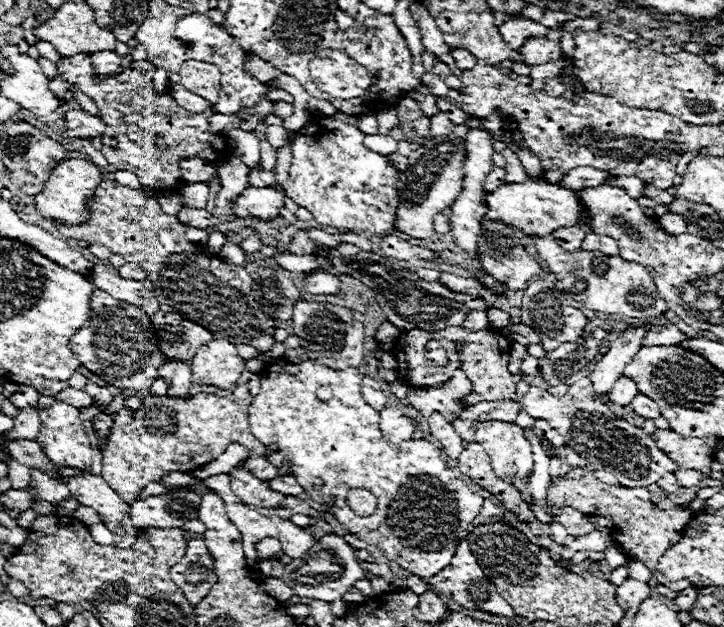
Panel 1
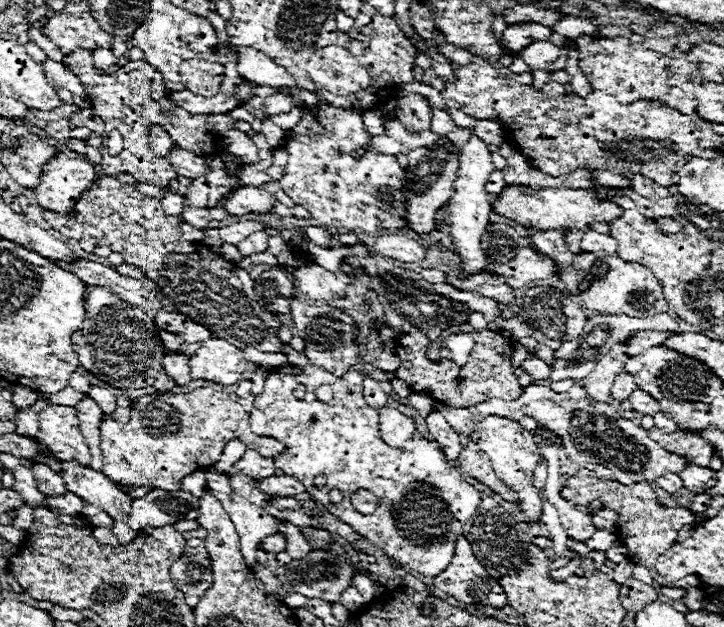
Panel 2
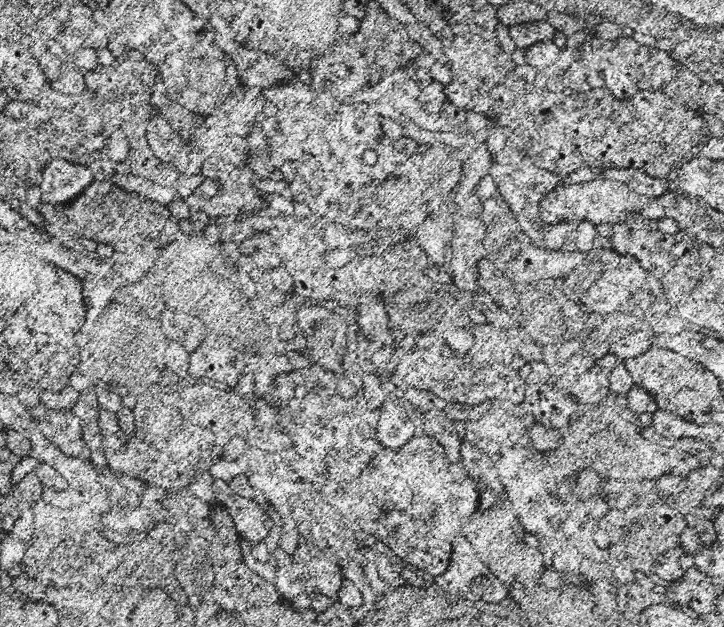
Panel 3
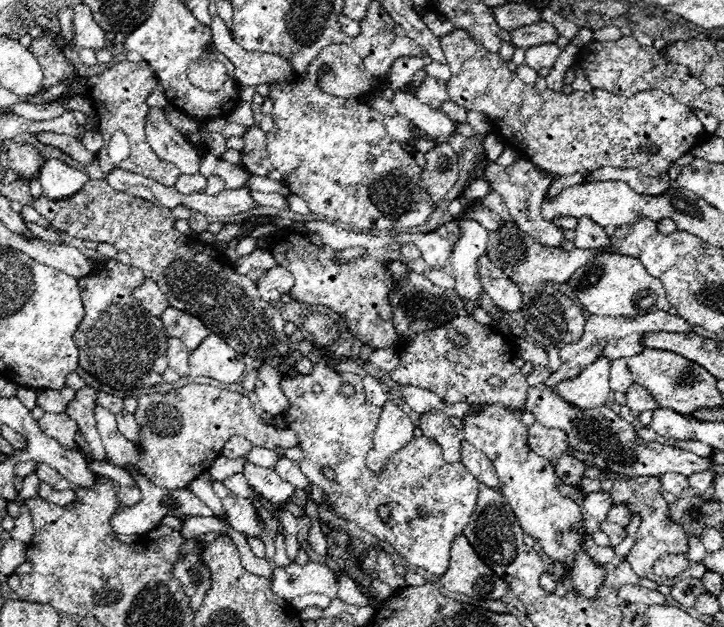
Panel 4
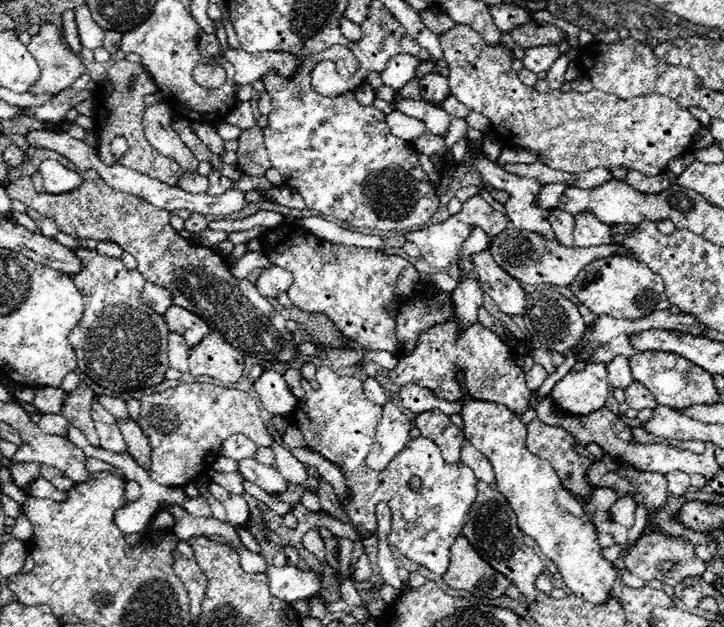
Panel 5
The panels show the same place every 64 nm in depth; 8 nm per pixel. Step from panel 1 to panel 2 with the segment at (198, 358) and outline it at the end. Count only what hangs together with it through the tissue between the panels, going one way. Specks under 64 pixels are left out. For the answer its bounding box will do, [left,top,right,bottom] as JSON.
[190,338,248,386]

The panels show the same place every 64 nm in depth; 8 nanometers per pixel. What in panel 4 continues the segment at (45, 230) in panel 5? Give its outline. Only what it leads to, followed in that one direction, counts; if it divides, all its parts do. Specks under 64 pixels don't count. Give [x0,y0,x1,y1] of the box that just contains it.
[20,206,50,226]

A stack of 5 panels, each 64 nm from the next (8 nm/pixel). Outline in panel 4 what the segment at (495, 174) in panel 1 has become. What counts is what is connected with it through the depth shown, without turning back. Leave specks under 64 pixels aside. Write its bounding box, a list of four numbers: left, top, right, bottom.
[462,180,490,202]

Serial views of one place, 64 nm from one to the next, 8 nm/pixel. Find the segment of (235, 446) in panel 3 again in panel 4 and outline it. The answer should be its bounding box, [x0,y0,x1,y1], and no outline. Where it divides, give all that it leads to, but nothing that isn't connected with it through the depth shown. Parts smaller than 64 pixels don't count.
[222,436,252,458]

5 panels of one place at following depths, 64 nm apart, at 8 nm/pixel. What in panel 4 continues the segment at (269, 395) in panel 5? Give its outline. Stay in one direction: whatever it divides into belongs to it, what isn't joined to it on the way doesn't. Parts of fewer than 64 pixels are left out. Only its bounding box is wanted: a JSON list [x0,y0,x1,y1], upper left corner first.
[254,364,288,416]

